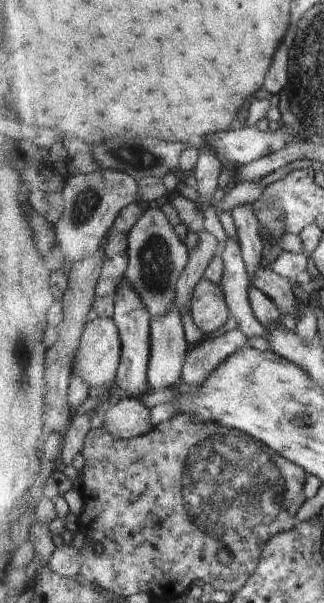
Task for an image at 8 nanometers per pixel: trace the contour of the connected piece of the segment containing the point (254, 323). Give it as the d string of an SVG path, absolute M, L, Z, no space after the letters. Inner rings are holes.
M230 238L222 247L225 278L222 286L233 317L239 322L239 330L251 338L268 338L269 330L257 319L251 303L252 280L247 272L243 248L238 238Z

